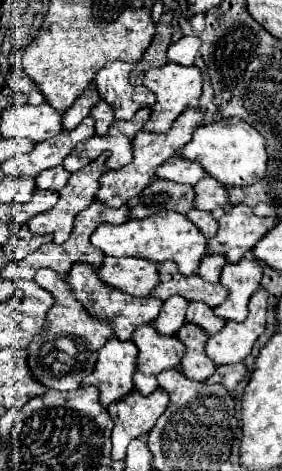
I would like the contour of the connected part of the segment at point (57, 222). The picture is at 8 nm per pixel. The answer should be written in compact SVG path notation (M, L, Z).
M100 154L94 162L86 164L86 166L80 168L78 172L74 172L74 174L68 178L64 190L60 190L60 200L58 200L58 204L56 204L52 210L46 210L46 212L42 212L42 214L38 214L38 216L34 216L34 218L30 218L30 220L26 222L26 226L30 228L32 234L52 234L52 236L54 236L52 242L56 242L56 244L64 244L64 242L68 240L68 234L72 232L72 222L74 222L76 214L82 212L82 210L86 210L86 208L92 204L92 200L94 200L94 194L96 194L96 190L98 190L98 186L100 186L98 180L100 180L102 172L106 170L106 166L104 166L106 156L108 156L108 154Z

